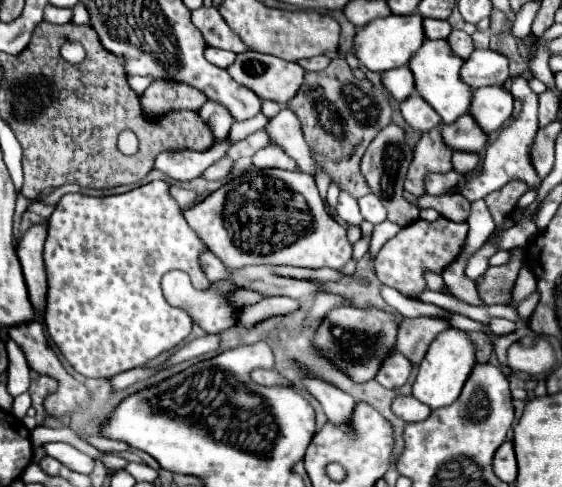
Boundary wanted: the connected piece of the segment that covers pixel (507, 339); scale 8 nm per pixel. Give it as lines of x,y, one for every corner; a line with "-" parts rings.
525,326
525,328
519,328
513,334
507,334
507,336
497,336
497,338
493,336
493,344
495,344
495,350
497,350
497,358
499,358
499,362
503,366
507,364
507,350
509,350
509,346
515,344
517,340
521,340
523,336
533,336
533,332

